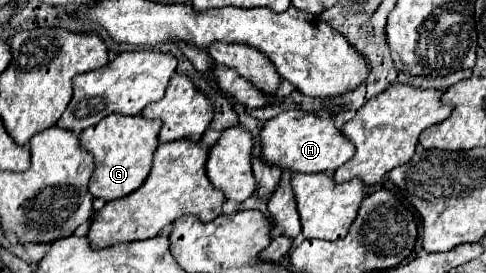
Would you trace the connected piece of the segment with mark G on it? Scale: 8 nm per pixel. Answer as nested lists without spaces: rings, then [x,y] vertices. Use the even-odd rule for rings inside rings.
[[[112,113],[104,117],[98,125],[84,129],[80,141],[84,149],[94,155],[96,163],[96,171],[90,179],[90,193],[94,197],[112,201],[136,191],[150,175],[152,157],[158,147],[160,127],[162,127],[160,119],[144,119],[142,115],[128,117],[122,113]]]

